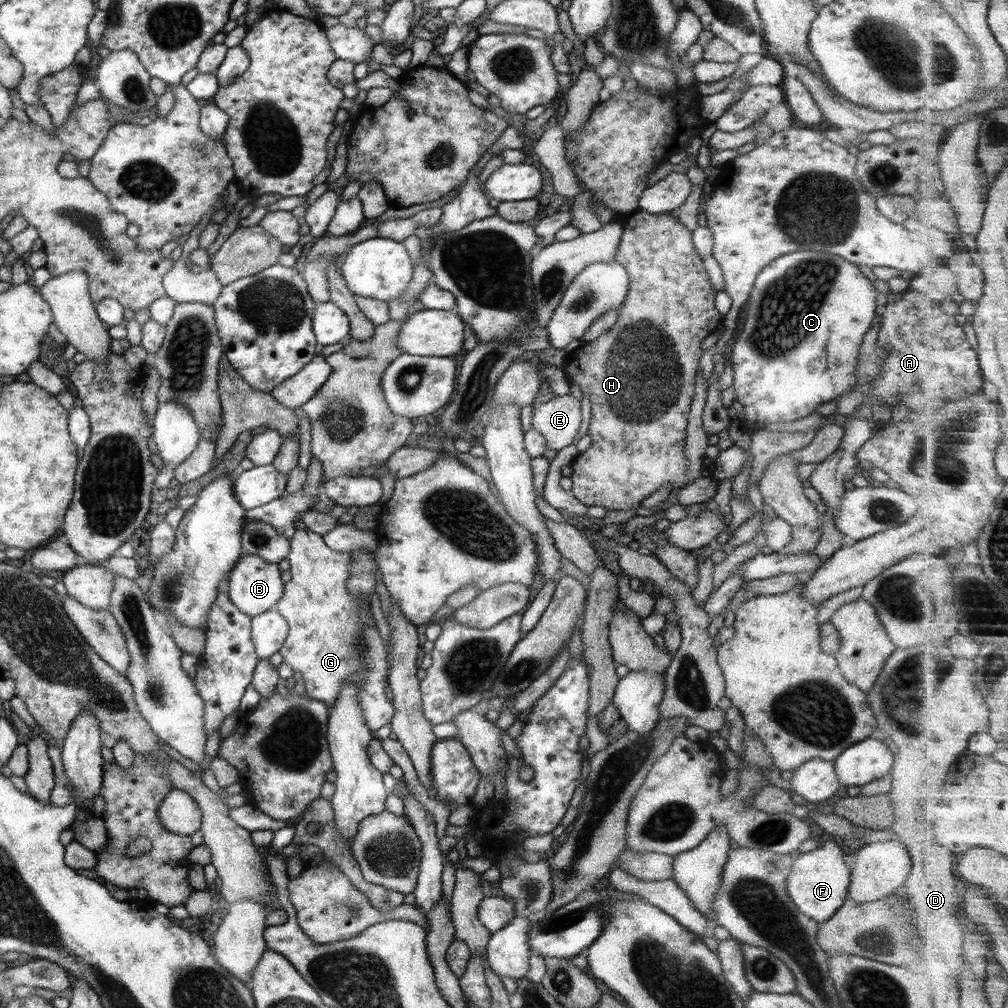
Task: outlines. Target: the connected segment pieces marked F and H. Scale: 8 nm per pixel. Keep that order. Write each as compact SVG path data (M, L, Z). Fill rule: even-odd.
M834 841L801 853L787 876L787 891L802 914L817 924L826 922L844 904L851 883L851 869L844 863L844 852Z
M636 211L630 218L622 221L623 233L615 254L615 261L619 262L629 274L629 293L619 310L619 317L616 324L608 331L592 342L583 345L572 353L568 353L563 363L563 371L570 380L570 386L575 390L575 394L588 394L591 406L591 421L589 424L588 435L592 437L592 444L583 453L575 458L571 465L573 482L573 495L586 506L602 506L607 510L630 510L641 506L642 500L648 498L656 490L670 486L673 490L684 488L687 484L686 472L689 466L688 459L684 456L684 445L686 444L686 426L688 426L688 413L694 398L694 374L700 368L700 357L702 356L702 340L710 336L722 326L722 314L715 305L717 290L710 282L710 277L705 267L705 262L701 254L696 250L693 241L693 232L688 230L679 218L674 218L670 213L662 215L649 214L643 211Z

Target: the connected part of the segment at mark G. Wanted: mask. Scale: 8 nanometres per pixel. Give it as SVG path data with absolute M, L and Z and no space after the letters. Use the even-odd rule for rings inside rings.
M297 528L289 543L291 544L291 552L287 558L290 561L292 578L290 578L290 582L284 584L283 596L275 607L278 614L288 622L289 628L288 637L285 638L279 653L283 656L283 662L289 664L294 672L302 674L306 684L305 695L312 700L324 702L330 710L340 696L343 680L347 676L364 669L367 676L356 683L360 688L356 696L358 696L358 704L362 707L368 728L373 734L382 726L391 724L394 714L394 701L386 697L386 684L388 682L385 678L387 671L385 642L380 638L378 627L372 618L370 603L354 597L346 589L346 582L352 576L350 575L351 553L330 550L323 536L308 528Z

